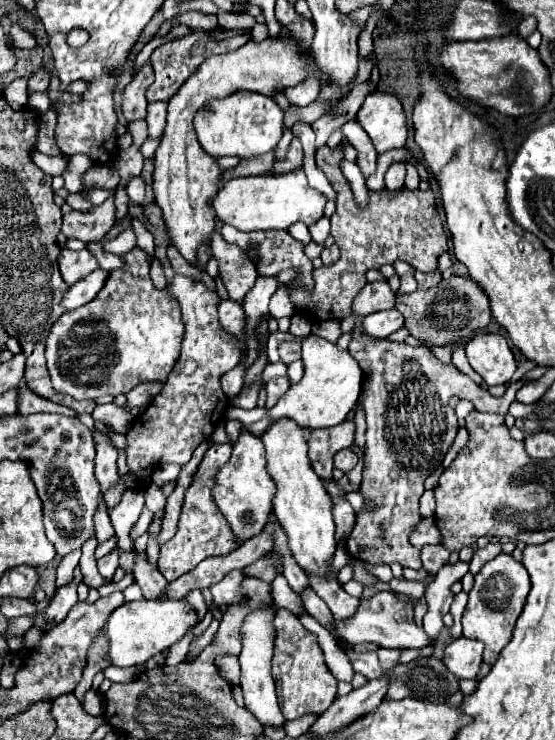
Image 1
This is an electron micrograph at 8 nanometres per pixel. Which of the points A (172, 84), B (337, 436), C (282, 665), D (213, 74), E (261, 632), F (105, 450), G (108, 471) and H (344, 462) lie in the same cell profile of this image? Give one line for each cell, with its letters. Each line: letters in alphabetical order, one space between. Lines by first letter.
A
B
C
D
E
F G
H

